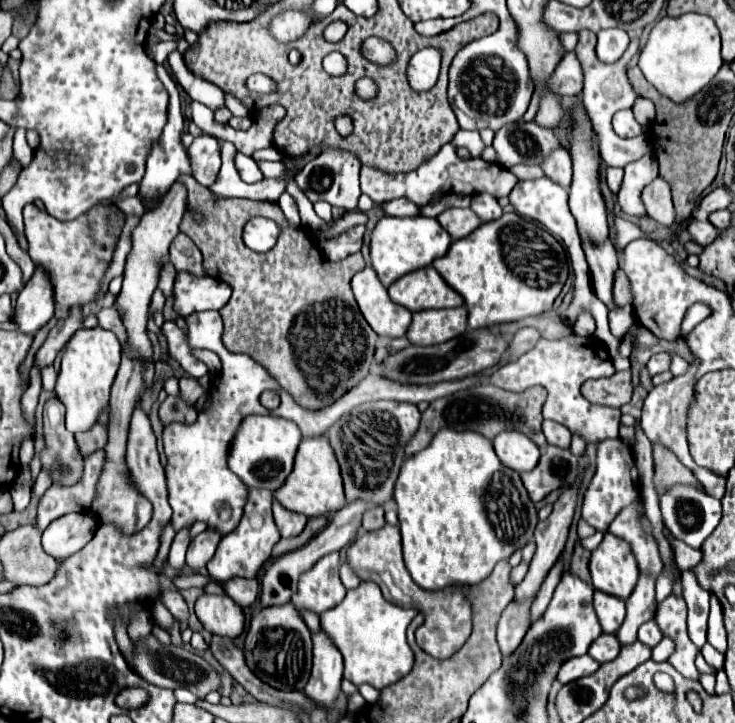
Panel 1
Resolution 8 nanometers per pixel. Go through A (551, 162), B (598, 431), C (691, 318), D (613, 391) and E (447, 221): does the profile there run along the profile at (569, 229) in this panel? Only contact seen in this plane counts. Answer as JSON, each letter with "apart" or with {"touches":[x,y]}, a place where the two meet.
{"A":{"touches":[556,181]},"B":{"touches":[607,352]},"C":"apart","D":{"touches":[622,370]},"E":"apart"}

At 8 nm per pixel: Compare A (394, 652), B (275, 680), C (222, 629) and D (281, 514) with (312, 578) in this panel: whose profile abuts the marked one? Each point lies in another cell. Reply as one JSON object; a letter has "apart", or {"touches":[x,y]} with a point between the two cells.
{"A":{"touches":[335,606]},"B":{"touches":[295,607]},"C":"apart","D":"apart"}

